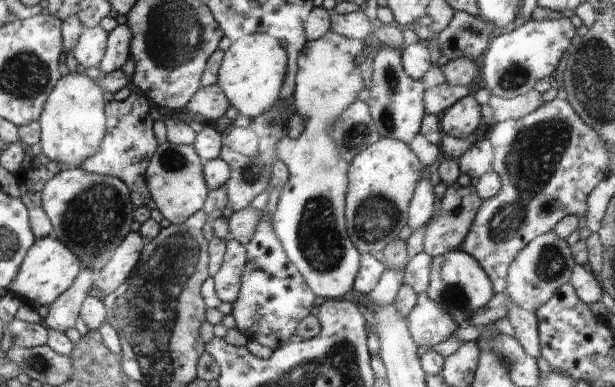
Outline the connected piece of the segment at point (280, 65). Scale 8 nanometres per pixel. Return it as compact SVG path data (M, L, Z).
M255 33L232 42L224 52L218 72L218 84L240 115L255 118L271 111L278 100L287 72L287 53L270 34Z

